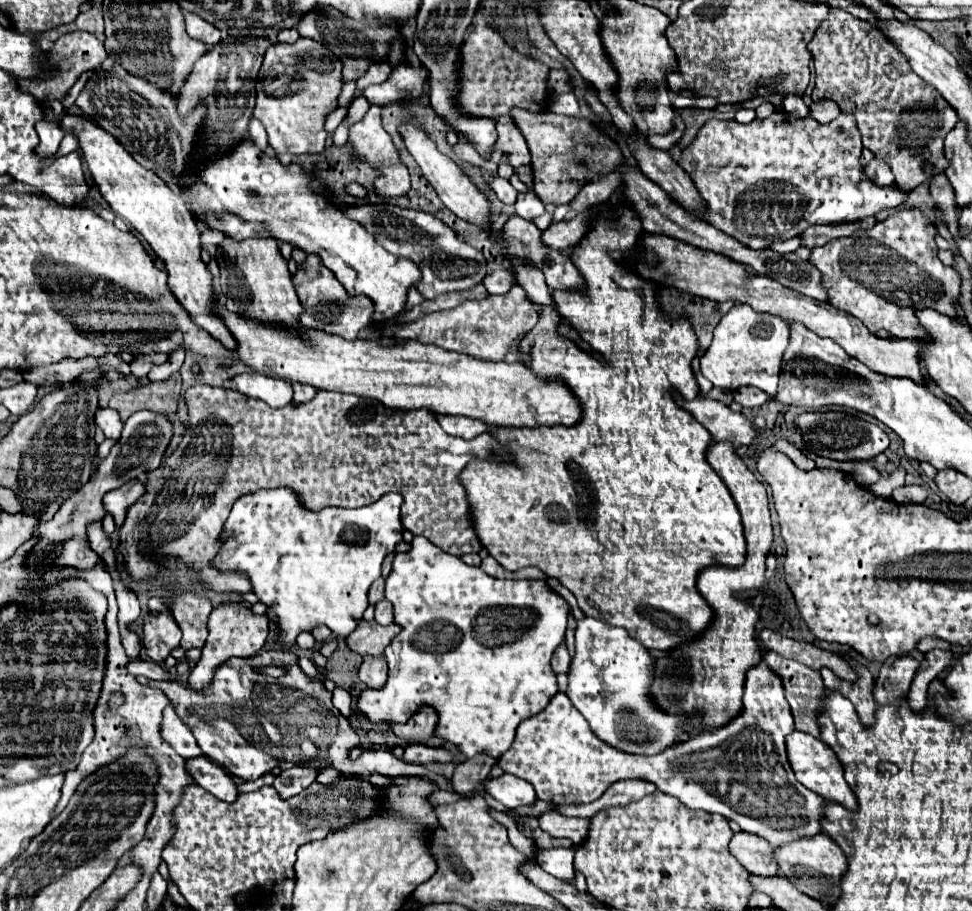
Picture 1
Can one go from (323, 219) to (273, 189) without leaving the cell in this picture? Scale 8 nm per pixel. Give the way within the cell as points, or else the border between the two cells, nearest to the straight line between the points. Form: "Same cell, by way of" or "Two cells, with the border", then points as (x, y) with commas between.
Same cell, by way of (321, 218), (292, 192)

